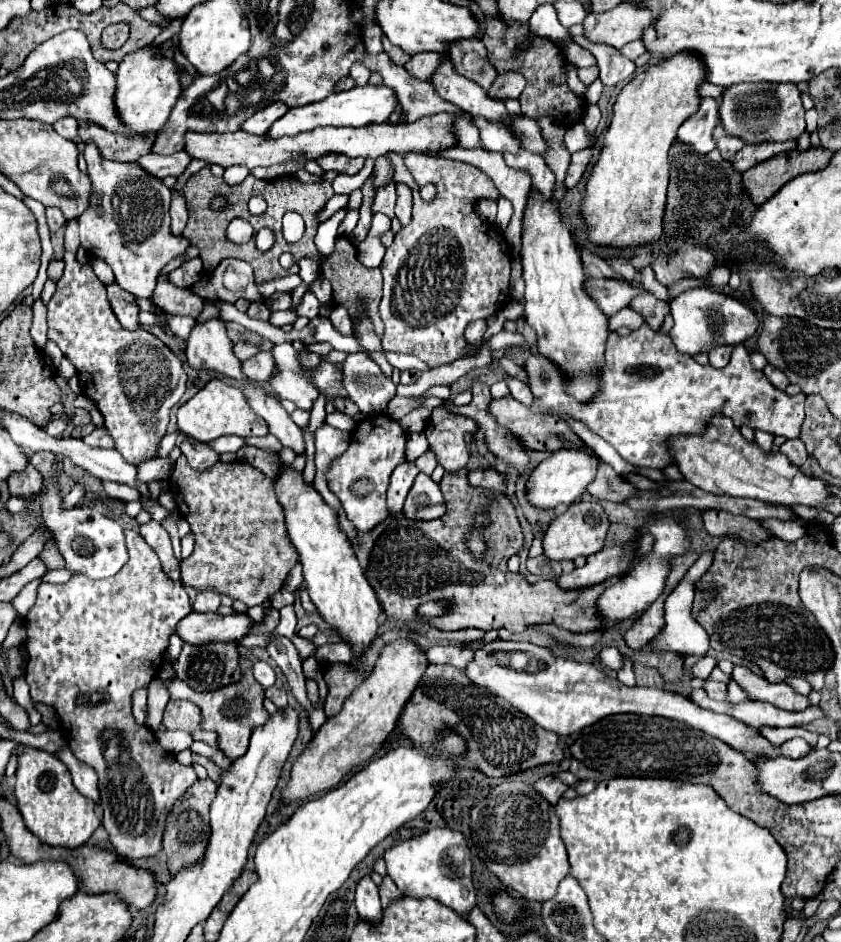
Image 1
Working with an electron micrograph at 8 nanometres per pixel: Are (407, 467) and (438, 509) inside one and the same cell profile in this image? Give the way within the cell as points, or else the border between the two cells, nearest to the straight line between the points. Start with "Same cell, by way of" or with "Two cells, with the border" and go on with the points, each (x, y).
Two cells, with the border (401, 515), (403, 512), (403, 507), (407, 495), (409, 494), (411, 487), (413, 486), (414, 480), (417, 478), (417, 475), (420, 472)

